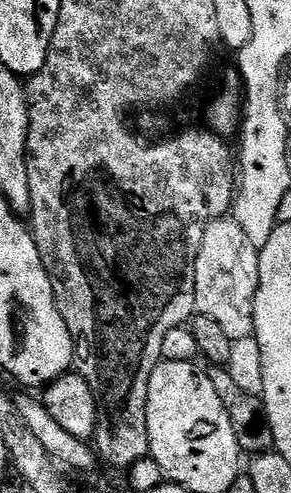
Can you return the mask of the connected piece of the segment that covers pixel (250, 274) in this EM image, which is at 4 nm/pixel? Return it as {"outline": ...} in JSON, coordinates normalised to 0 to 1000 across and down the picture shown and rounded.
{"outline":[[[804,442],[739,446],[704,467],[691,515],[670,542],[670,631],[732,645],[801,692],[876,669],[876,598],[890,578],[890,505],[842,483],[842,467]]]}

